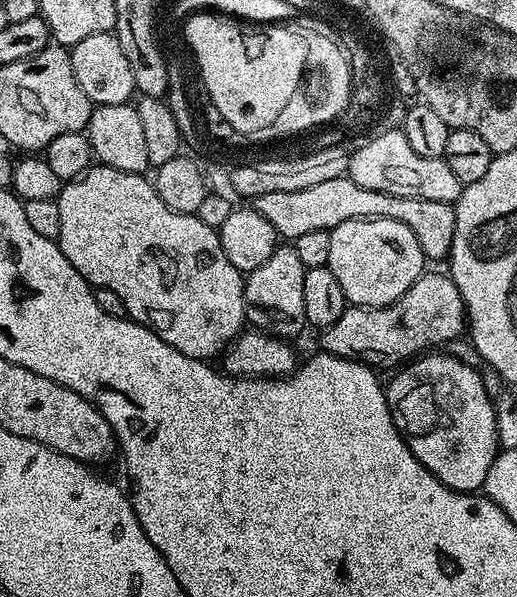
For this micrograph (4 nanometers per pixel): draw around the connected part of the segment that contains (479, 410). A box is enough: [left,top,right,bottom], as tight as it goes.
[386,352,501,492]

